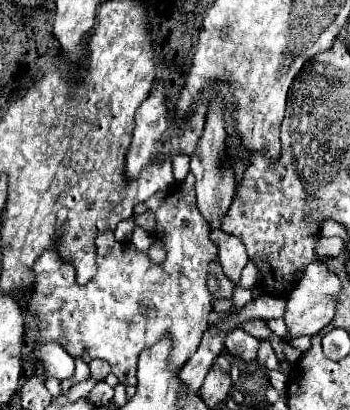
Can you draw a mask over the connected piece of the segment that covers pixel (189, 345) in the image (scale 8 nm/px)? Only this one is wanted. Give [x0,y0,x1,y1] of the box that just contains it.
[26,175,218,385]

